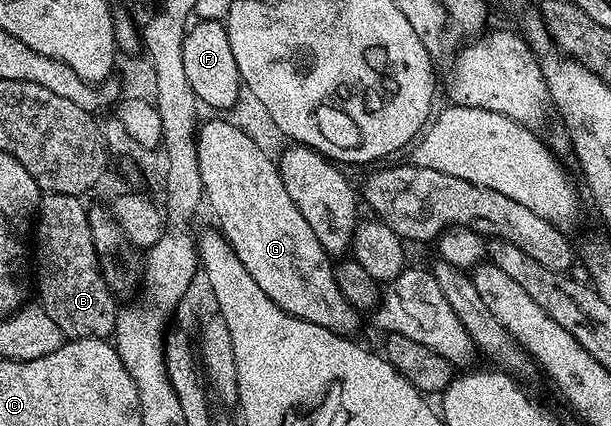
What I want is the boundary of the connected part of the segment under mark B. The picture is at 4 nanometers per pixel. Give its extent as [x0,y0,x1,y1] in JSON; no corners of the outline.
[32,193,118,339]

